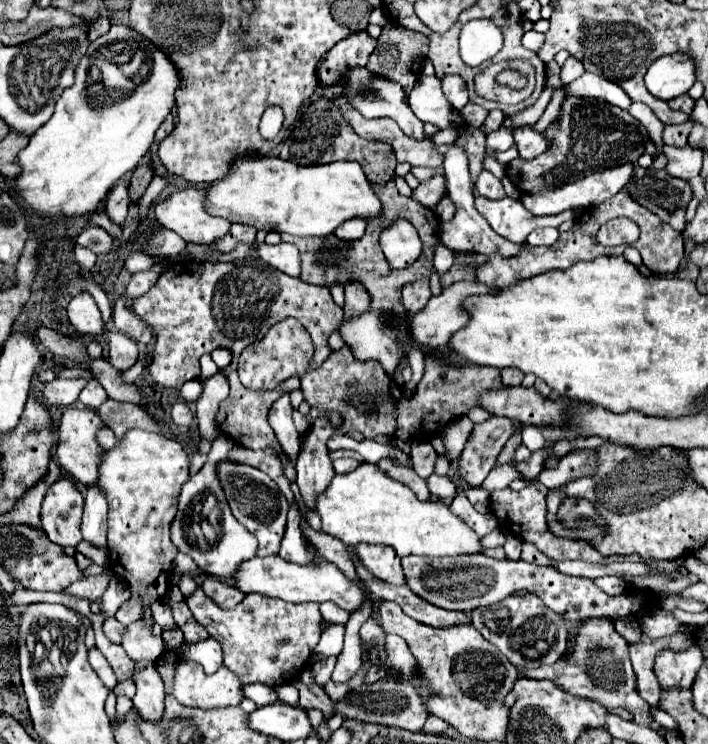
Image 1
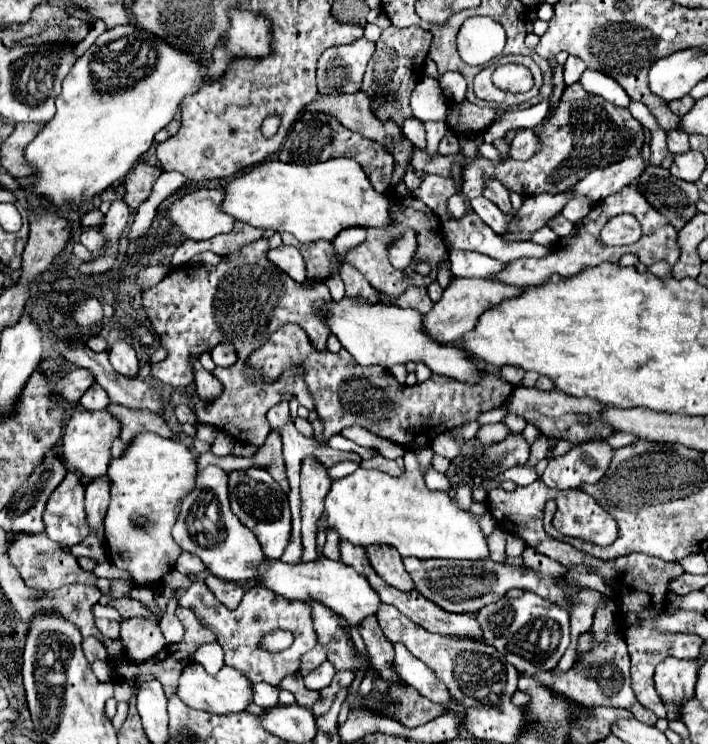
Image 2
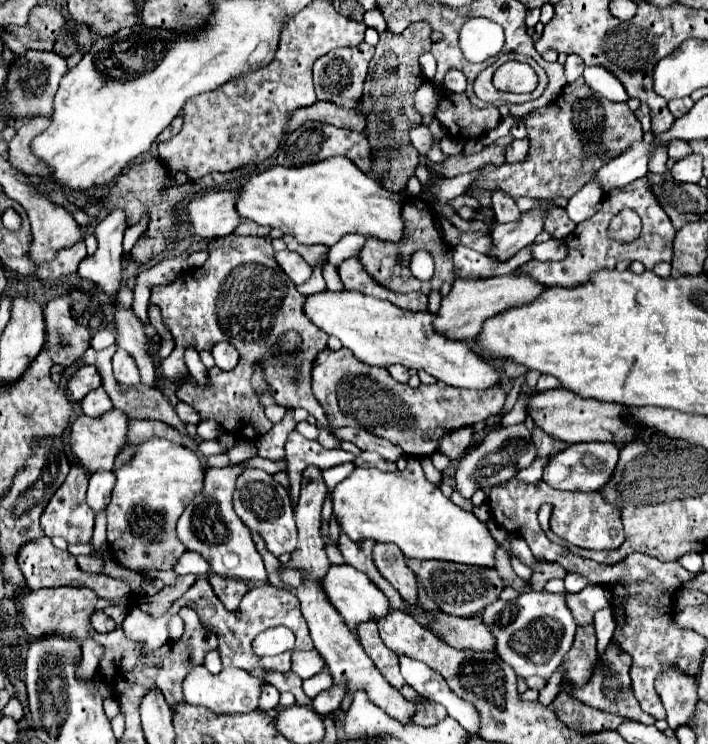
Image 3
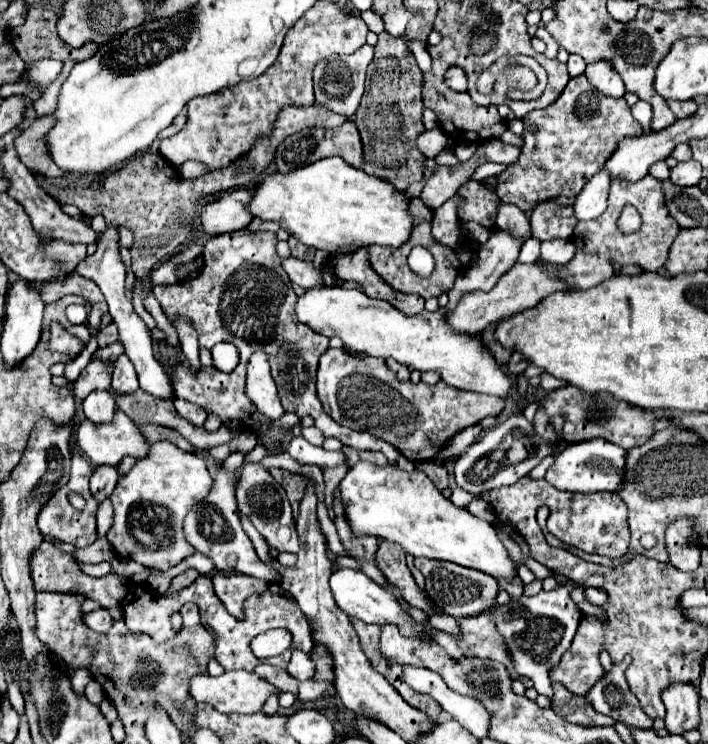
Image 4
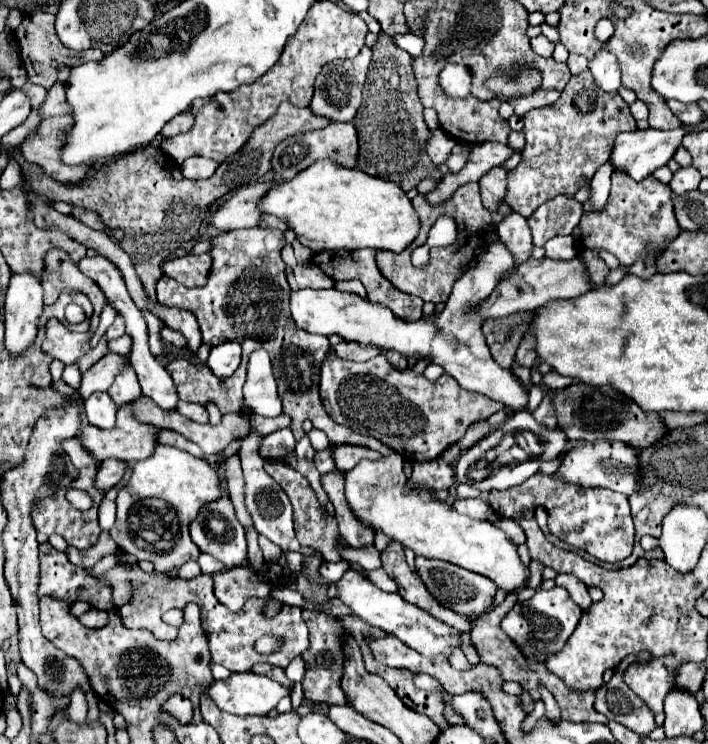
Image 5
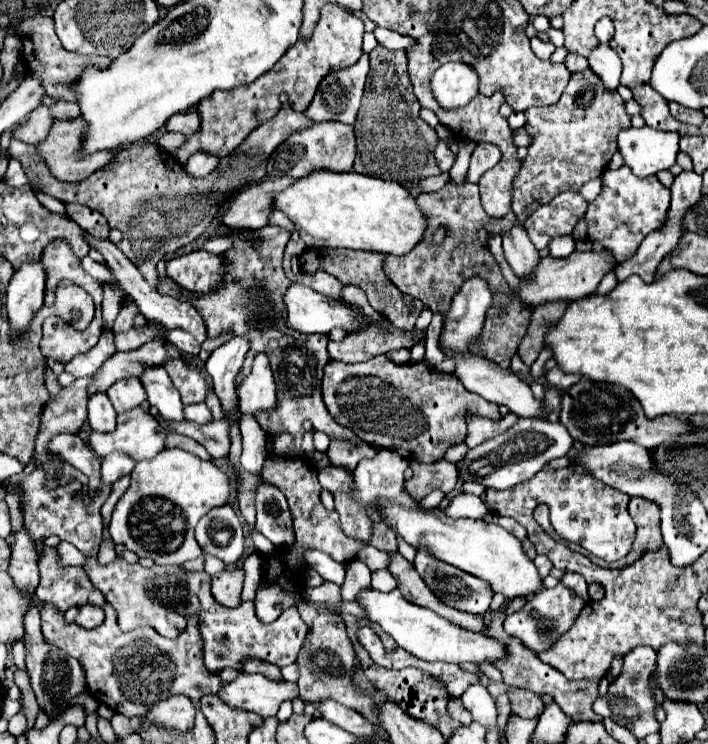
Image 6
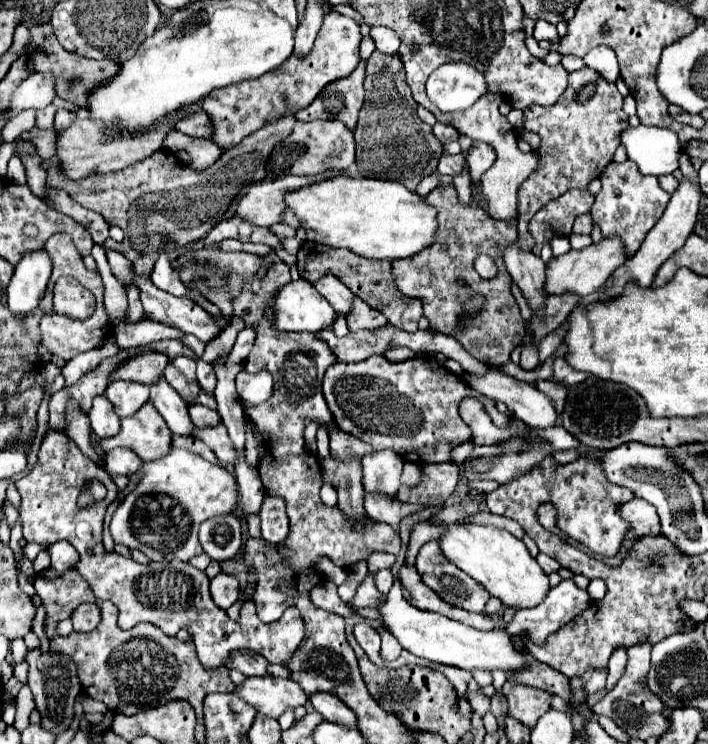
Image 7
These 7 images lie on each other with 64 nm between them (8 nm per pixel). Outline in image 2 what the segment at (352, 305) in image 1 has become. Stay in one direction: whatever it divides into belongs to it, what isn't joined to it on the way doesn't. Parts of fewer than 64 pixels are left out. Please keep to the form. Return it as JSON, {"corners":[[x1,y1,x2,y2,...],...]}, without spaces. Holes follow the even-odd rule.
{"corners":[[344,266,340,272,344,284,346,284,346,296,352,298,362,298,364,302,372,302,376,304,380,300,380,294,376,290,372,290,372,286,366,282,366,278,352,266]]}

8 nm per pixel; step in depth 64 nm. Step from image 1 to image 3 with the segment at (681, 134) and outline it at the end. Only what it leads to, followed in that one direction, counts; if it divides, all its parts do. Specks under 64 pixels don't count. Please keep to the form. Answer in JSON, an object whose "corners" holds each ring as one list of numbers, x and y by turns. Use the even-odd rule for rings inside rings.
{"corners":[[672,140,672,144,668,144,668,154,674,160,686,158,690,152,692,152,692,148,690,148,690,144,686,140]]}

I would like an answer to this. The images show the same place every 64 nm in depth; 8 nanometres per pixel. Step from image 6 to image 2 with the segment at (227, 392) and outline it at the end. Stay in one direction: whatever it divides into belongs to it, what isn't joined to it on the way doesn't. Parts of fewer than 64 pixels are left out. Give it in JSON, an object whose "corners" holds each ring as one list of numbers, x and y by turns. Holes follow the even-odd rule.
{"corners":[[218,344,212,352,212,360,216,362,216,366,232,366,236,362,236,352,232,350,230,344]]}

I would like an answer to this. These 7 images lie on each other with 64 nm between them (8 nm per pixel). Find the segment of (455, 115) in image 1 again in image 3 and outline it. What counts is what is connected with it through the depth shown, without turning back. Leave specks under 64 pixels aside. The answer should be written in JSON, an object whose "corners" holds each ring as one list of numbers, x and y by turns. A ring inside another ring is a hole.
{"corners":[[424,80,422,86,416,90,414,108,420,116,436,116,438,114,440,102,436,96,436,86,430,80]]}

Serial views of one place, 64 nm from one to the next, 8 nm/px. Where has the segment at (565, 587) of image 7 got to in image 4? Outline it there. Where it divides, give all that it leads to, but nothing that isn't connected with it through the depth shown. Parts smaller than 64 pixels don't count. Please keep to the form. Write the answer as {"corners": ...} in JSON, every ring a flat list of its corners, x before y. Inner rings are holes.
{"corners":[[564,586,552,592,542,590,536,596,520,596,518,604,496,604,488,612,492,612,492,620,496,620,496,630,504,636,504,644,512,656,516,672,520,676,528,676,534,682,538,694,552,698,554,692,550,670,560,662,560,656,568,650,568,644,572,644,582,618,578,606,570,598,570,592]]}

